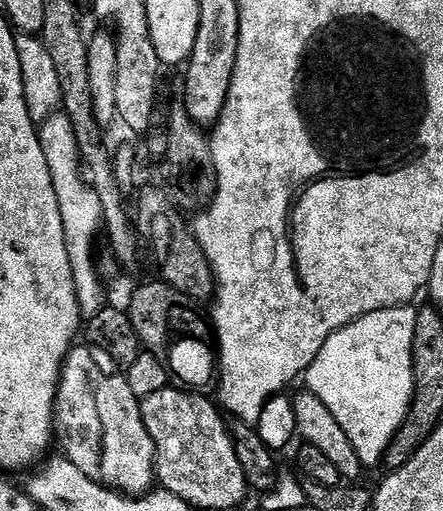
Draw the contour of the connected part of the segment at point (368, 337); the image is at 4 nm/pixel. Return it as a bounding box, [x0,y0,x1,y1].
[305,303,418,467]

